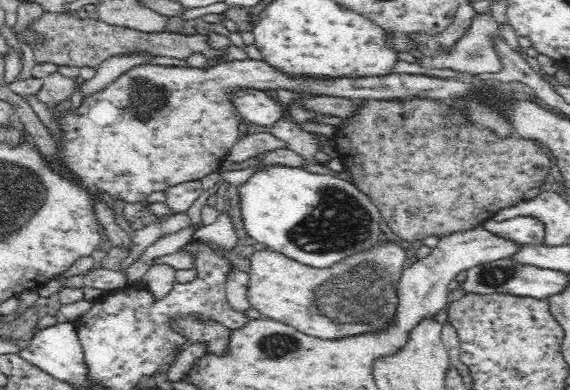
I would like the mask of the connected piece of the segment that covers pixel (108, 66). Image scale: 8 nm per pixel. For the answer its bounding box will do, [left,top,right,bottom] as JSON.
[80,55,153,93]

